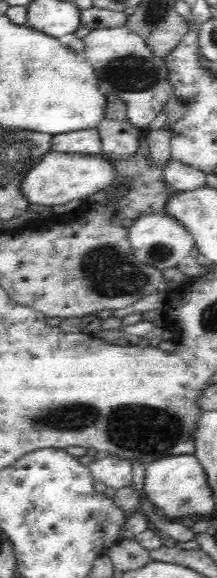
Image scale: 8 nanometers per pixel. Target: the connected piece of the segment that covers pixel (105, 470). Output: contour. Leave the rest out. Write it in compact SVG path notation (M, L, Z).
M108 456L99 461L93 460L86 467L93 480L117 492L132 483L131 466L129 461L118 459L117 456Z

